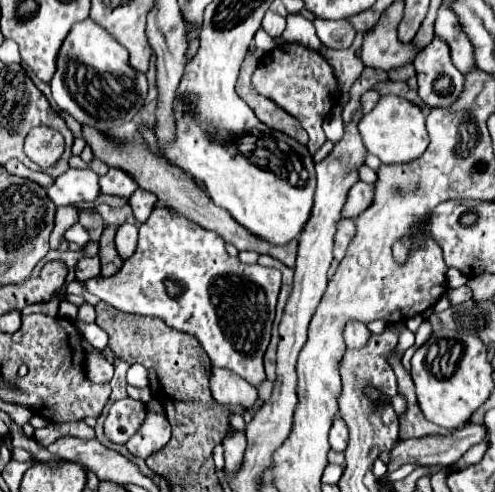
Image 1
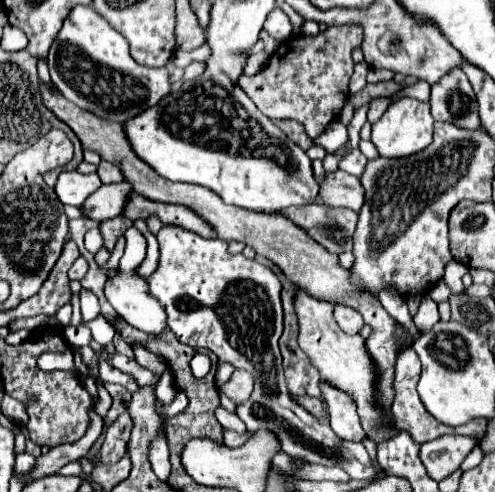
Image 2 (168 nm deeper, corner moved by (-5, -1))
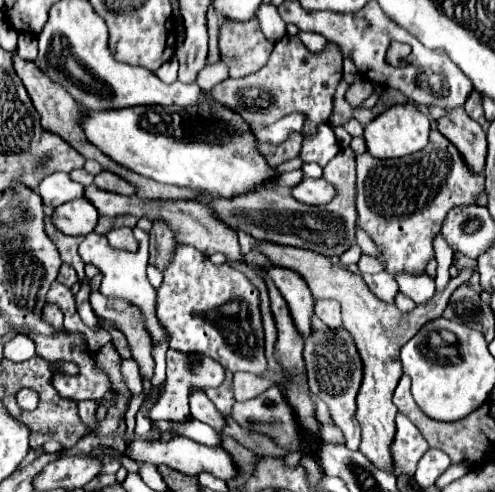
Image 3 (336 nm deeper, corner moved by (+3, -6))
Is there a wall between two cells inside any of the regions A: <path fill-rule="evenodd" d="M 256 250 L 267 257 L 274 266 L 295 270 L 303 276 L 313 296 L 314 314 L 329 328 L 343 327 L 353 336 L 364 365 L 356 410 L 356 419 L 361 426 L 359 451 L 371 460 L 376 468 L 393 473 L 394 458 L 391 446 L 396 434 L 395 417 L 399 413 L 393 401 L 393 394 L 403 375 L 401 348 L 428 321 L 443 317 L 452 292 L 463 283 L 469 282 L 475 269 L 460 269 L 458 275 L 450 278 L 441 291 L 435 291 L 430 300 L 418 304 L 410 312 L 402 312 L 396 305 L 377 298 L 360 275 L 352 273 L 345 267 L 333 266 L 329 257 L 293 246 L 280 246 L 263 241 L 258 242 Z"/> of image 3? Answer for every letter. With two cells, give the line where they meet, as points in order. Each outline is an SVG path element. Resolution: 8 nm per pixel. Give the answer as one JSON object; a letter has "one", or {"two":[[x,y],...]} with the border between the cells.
{"A":{"two":[[313,299],[335,299],[340,304],[340,319],[343,326]]}}

